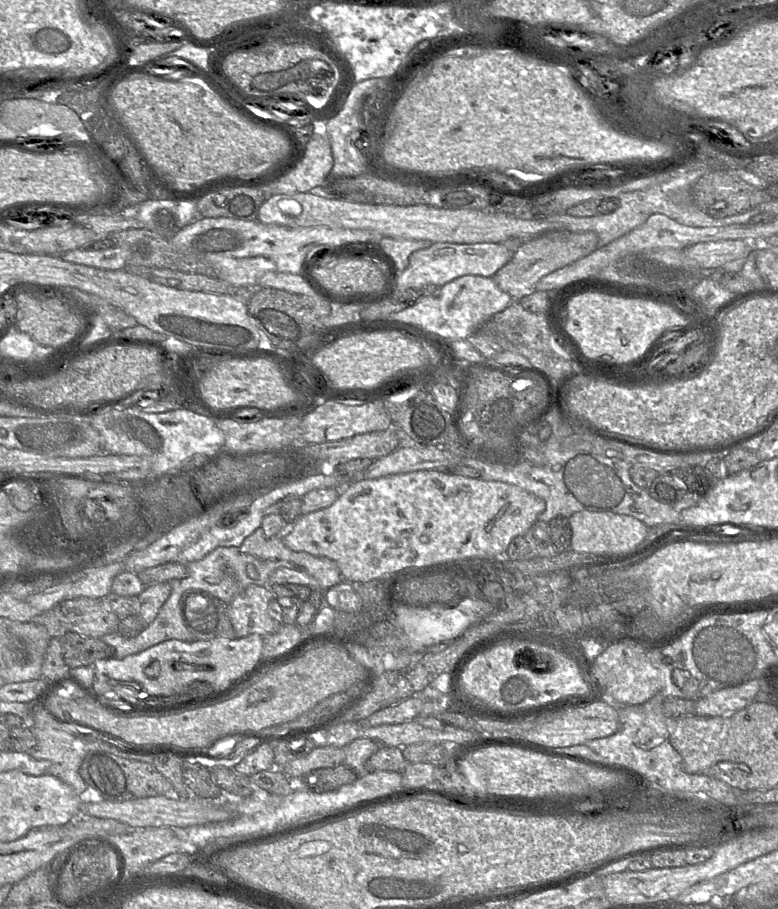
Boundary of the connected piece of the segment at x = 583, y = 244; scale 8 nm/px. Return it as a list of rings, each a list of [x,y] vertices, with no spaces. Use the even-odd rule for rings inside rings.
[[[551,231],[523,241],[511,260],[492,277],[503,292],[513,300],[521,300],[536,291],[536,283],[544,276],[573,263],[598,248],[595,232]]]

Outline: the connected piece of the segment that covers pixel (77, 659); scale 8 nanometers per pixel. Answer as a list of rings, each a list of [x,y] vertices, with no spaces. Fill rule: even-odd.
[[[67,631],[62,640],[64,662],[70,669],[92,666],[99,659],[116,658],[116,650],[99,638]]]

